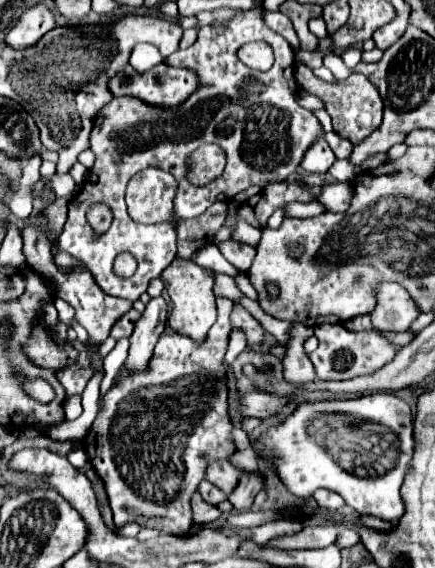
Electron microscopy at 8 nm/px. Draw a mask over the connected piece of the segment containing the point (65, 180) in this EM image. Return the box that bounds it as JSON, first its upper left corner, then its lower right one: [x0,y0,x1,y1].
[43,173,77,197]

